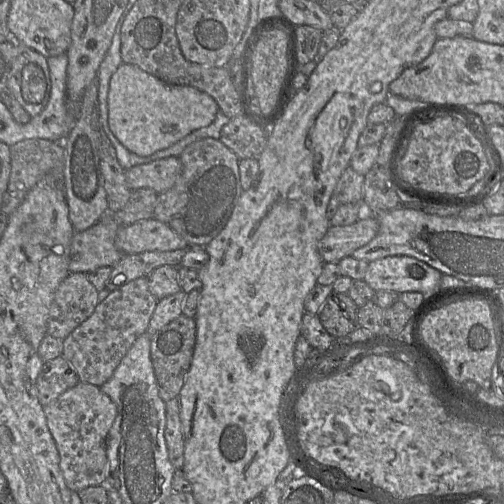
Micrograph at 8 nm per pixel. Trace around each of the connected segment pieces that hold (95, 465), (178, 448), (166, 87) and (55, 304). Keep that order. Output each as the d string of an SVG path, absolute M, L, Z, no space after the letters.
M79 381L43 407L47 426L59 453L59 466L71 492L105 485L108 460L106 439L117 415L116 405L100 387Z
M173 398L166 402L165 440L170 462L176 470L182 470L185 461L185 440L178 398Z
M122 63L109 82L108 124L131 153L148 157L168 148L215 119L219 107L207 93L187 85L166 83L136 65Z
M69 273L59 284L50 306L46 334L64 340L93 314L99 291L86 274Z

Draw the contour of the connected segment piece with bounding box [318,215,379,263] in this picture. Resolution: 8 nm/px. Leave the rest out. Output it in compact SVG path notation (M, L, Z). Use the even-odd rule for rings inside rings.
M371 215L345 226L330 226L321 239L318 252L324 263L338 263L369 243L379 231L376 215Z

